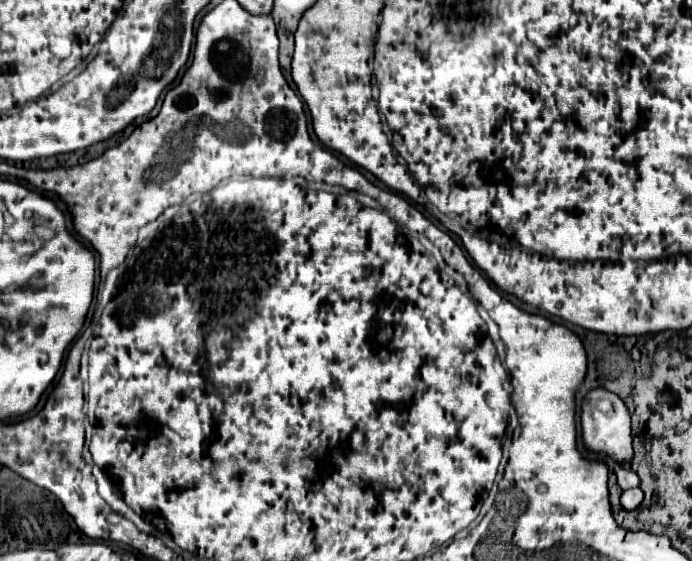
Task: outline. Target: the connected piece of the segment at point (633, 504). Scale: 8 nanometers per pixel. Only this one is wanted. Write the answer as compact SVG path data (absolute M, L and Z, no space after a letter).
M629 488L621 494L621 504L625 510L635 510L643 500L643 490L641 488Z

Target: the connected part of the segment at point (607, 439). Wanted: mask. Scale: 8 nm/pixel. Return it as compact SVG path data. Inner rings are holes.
M593 388L589 394L583 398L583 408L581 408L581 426L583 426L583 444L597 454L603 456L613 456L615 462L631 460L633 458L633 448L631 448L631 426L629 426L629 410L625 402L605 390L605 388Z

